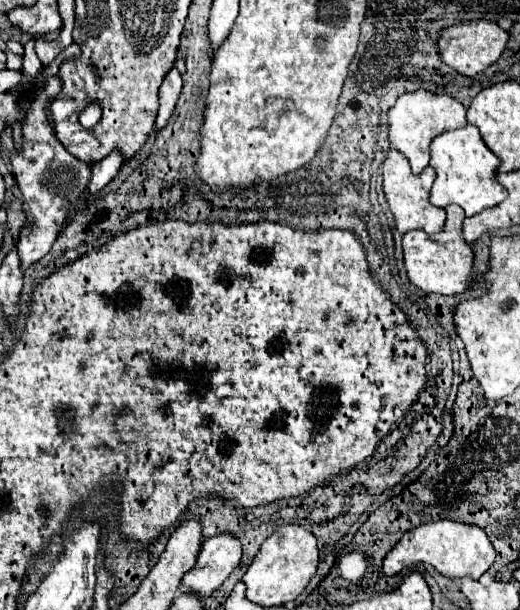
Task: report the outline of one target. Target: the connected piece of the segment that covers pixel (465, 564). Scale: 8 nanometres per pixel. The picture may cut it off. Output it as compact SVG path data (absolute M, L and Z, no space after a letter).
M439 520L439 522L421 524L409 532L405 532L403 538L397 542L397 546L385 556L383 572L385 572L385 576L395 576L403 568L423 562L423 564L433 566L439 574L443 574L447 578L471 576L473 580L479 580L479 576L485 574L489 570L489 566L495 562L495 556L497 556L497 552L481 528L453 522L453 520Z

